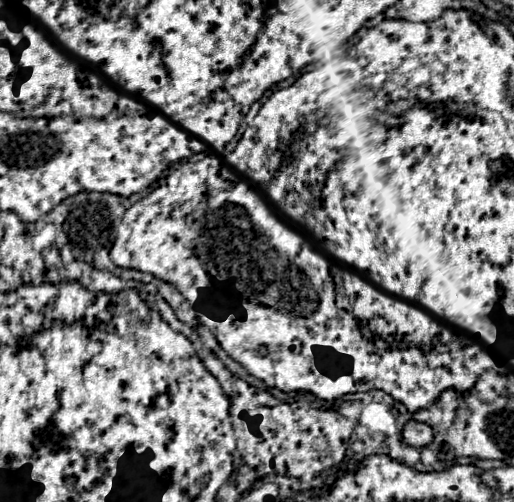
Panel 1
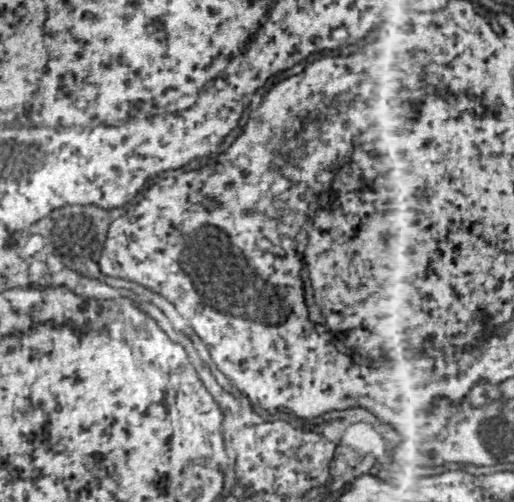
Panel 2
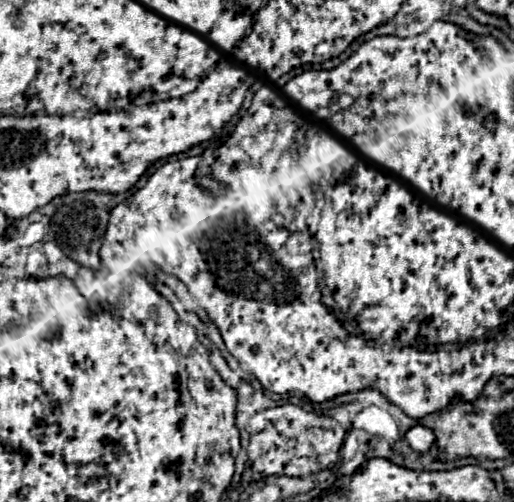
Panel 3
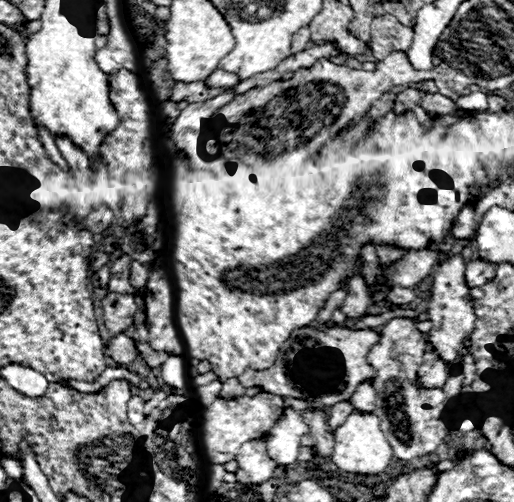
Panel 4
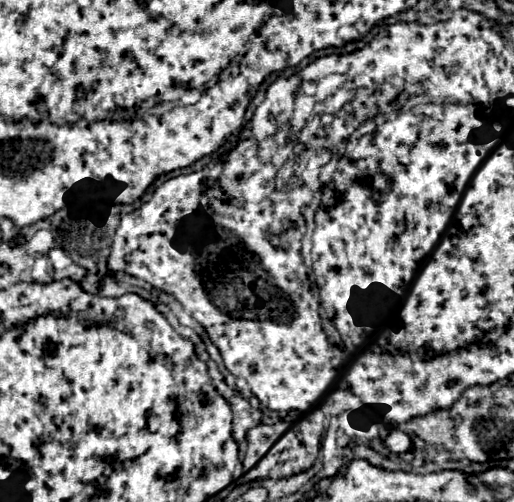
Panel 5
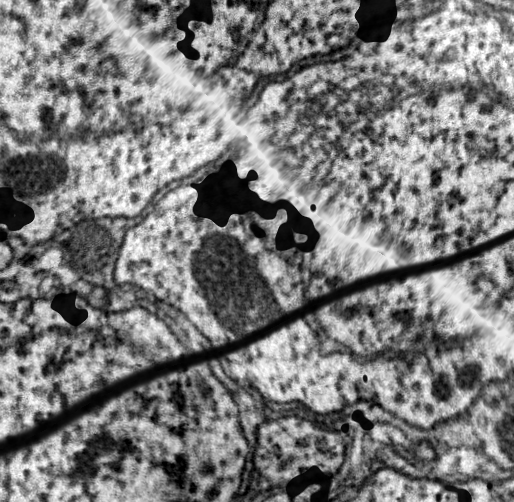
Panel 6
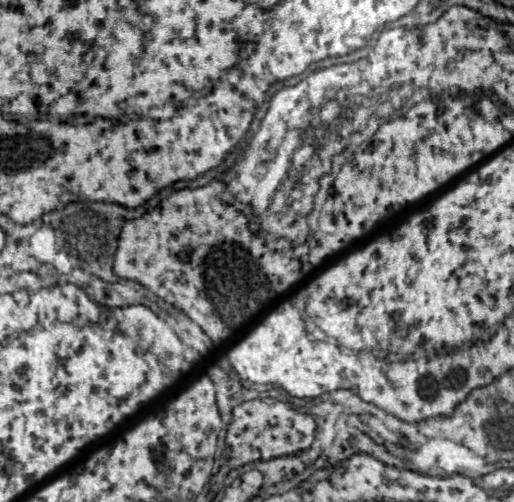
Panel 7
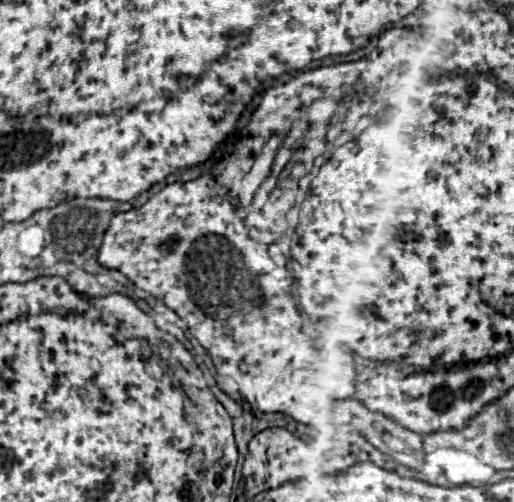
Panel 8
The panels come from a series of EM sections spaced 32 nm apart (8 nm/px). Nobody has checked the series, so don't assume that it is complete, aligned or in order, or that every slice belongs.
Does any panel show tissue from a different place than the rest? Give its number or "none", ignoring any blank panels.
4

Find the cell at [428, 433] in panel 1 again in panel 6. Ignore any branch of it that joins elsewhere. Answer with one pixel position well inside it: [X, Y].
[424, 451]

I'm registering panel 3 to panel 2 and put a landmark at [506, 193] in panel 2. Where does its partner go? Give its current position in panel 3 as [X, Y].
[502, 211]

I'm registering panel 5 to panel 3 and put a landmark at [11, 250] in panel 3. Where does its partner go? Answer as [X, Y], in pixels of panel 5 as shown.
[17, 257]

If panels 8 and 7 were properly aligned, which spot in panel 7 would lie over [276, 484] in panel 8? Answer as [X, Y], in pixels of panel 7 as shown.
[270, 454]

